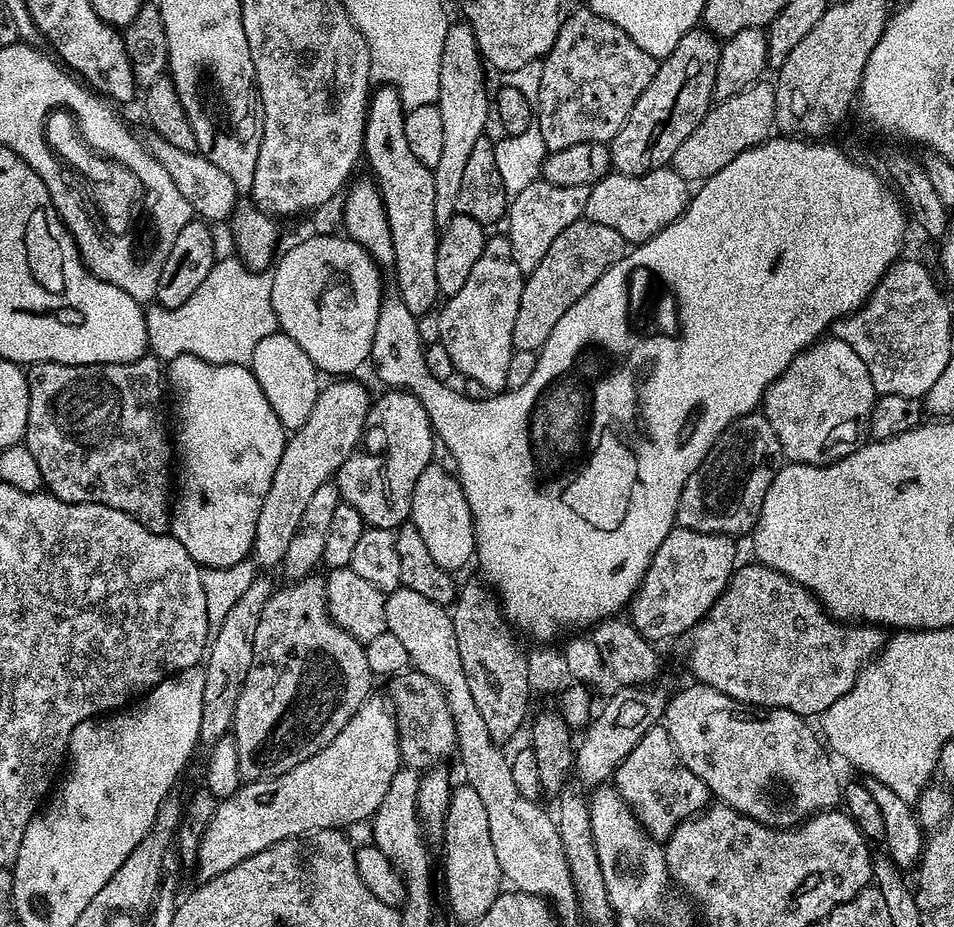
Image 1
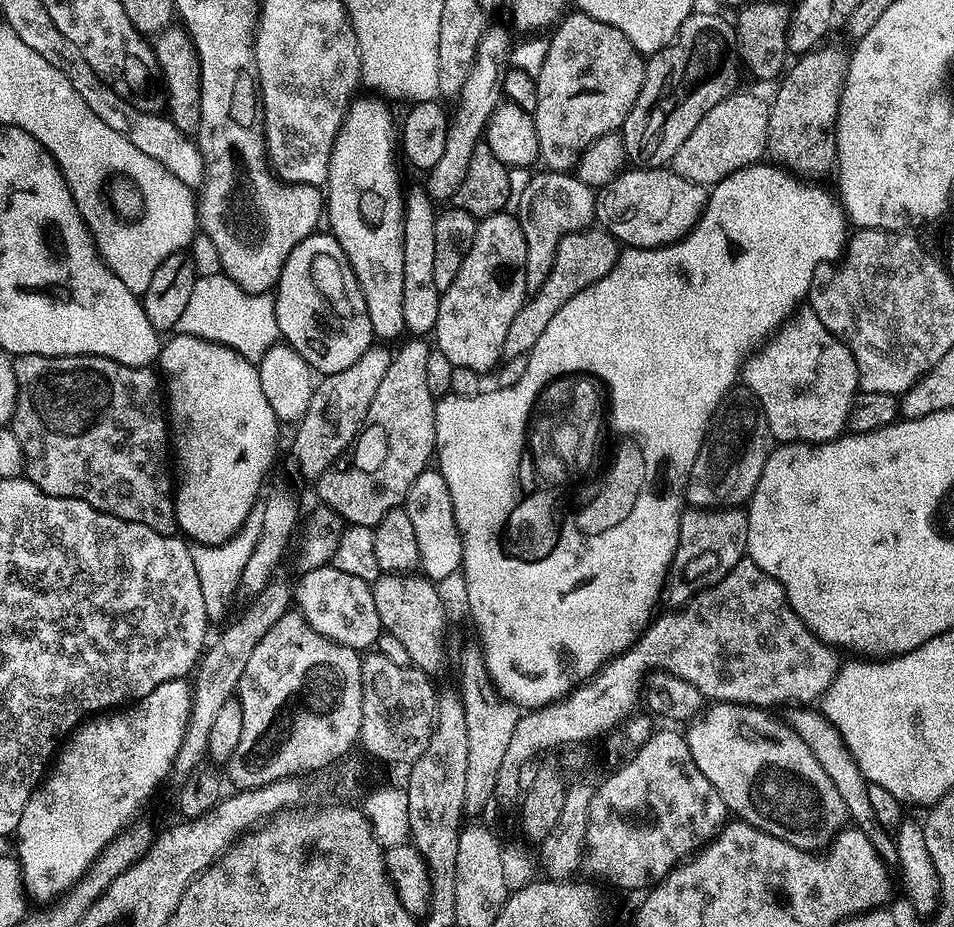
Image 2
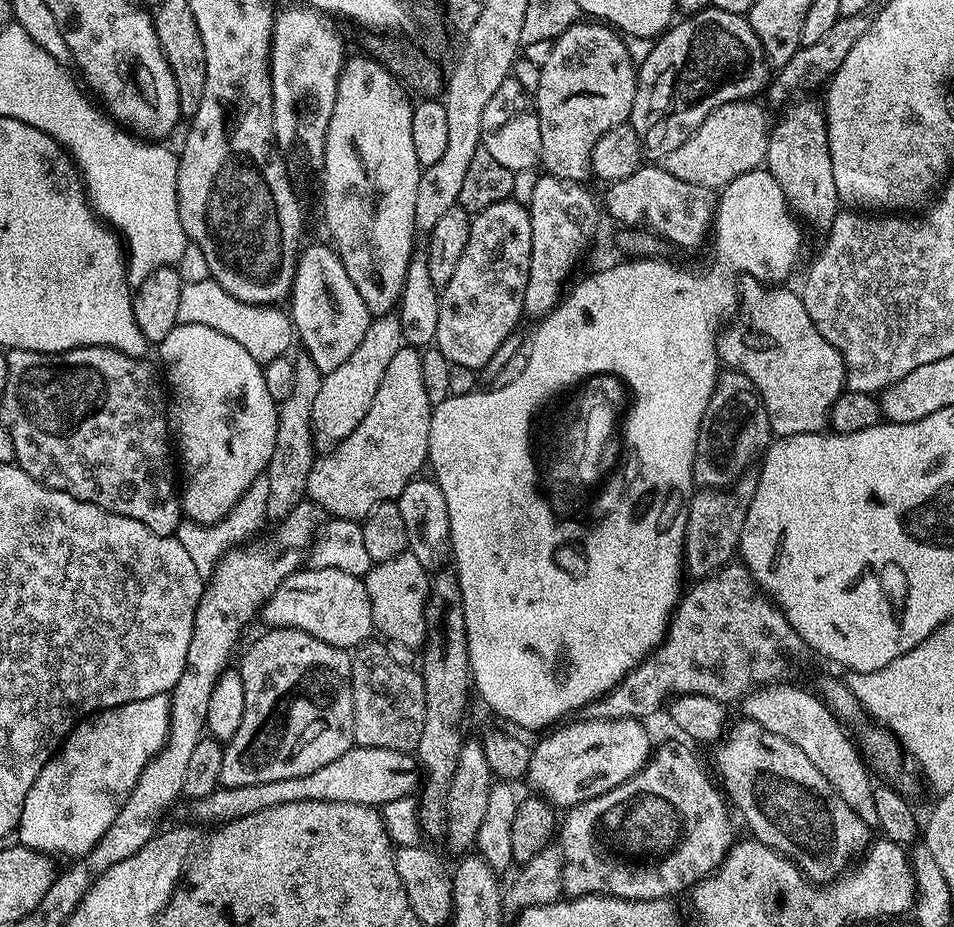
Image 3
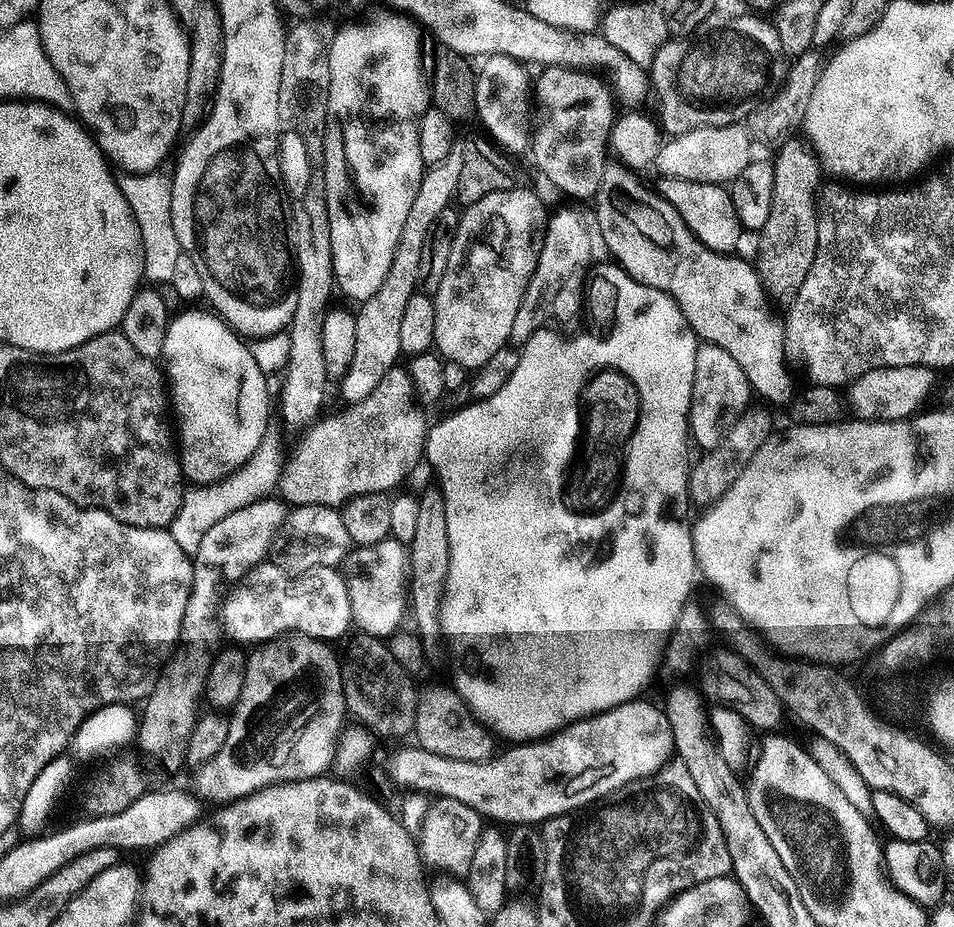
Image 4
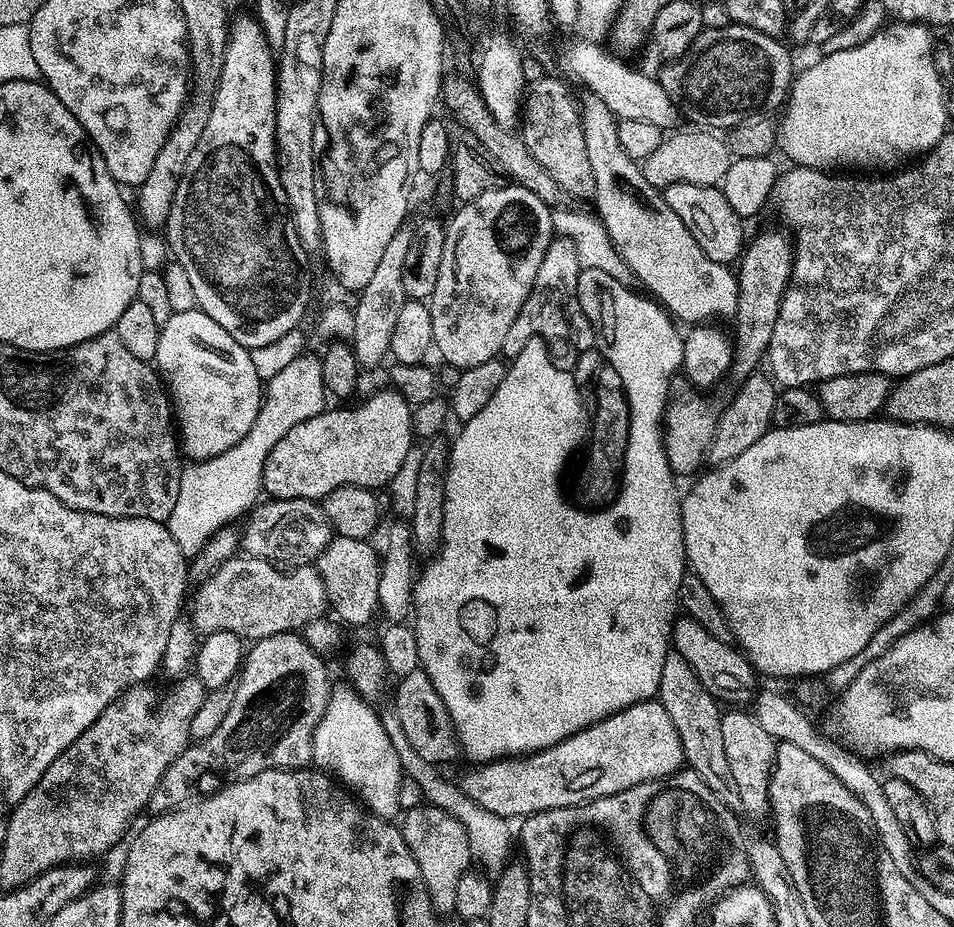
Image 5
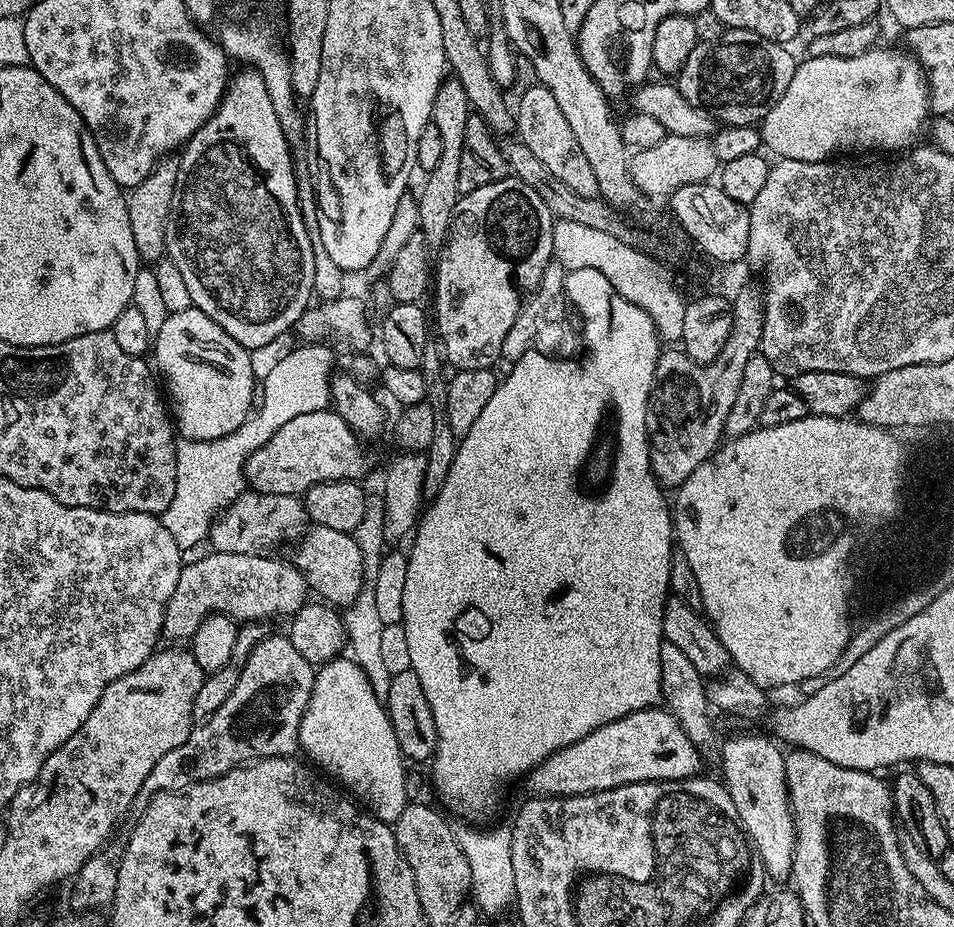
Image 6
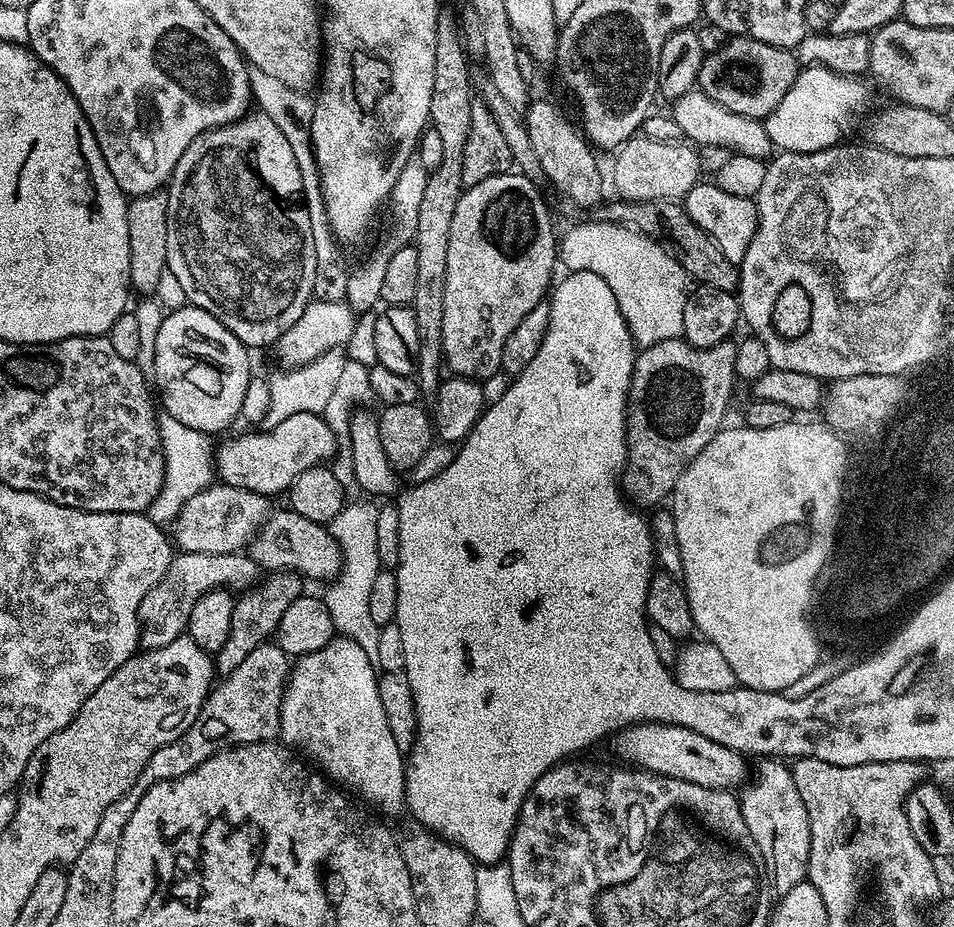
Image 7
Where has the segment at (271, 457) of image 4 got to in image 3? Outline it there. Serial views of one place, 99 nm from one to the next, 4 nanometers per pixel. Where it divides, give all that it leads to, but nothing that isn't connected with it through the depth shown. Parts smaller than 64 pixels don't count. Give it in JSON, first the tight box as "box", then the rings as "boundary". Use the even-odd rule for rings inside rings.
{"box":[175,475,270,576],"boundary":[[[262,475],[244,491],[242,498],[230,510],[230,514],[226,514],[226,518],[222,518],[217,524],[195,524],[187,518],[181,519],[175,537],[178,542],[182,542],[186,554],[190,554],[194,566],[198,566],[200,576],[211,576],[217,562],[229,550],[251,541],[257,535],[255,532],[266,524],[266,502],[270,502],[270,482],[267,475]]]}

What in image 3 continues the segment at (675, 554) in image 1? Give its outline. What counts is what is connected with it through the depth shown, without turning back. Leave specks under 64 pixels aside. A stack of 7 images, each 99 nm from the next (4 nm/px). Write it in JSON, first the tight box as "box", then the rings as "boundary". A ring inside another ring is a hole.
{"box":[683,468,759,578],"boundary":[[[747,468],[730,490],[700,490],[688,501],[688,521],[684,535],[683,567],[692,578],[703,578],[733,563],[740,547],[746,514],[758,486],[759,471]]]}

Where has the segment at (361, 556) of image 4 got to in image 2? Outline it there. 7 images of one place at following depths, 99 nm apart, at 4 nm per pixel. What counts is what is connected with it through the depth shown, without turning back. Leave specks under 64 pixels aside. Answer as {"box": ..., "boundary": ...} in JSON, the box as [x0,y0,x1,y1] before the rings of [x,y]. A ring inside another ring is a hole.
{"box":[372,574,448,678],"boundary":[[[382,574],[372,584],[381,629],[402,642],[402,647],[410,653],[411,667],[420,668],[433,678],[439,677],[439,672],[448,664],[448,616],[436,588],[439,587],[433,581],[420,574]]]}

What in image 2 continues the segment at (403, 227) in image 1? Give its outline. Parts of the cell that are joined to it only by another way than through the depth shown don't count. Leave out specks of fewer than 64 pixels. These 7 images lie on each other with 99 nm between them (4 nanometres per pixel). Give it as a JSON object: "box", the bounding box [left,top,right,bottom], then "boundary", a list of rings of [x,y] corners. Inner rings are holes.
{"box":[402,191,440,338],"boundary":[[[427,191],[408,192],[404,198],[404,229],[402,230],[402,316],[405,329],[413,337],[424,338],[438,322],[440,291],[434,283],[434,222],[437,205]]]}

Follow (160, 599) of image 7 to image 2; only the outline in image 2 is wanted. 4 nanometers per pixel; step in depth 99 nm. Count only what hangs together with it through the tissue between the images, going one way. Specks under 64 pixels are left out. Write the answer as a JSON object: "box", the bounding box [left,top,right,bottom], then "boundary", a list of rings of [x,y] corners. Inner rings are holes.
{"box":[294,566,382,650],"boundary":[[[335,566],[315,568],[301,577],[294,588],[294,600],[318,634],[357,650],[368,650],[375,645],[382,629],[369,581],[354,578],[354,574],[346,574],[346,570]]]}

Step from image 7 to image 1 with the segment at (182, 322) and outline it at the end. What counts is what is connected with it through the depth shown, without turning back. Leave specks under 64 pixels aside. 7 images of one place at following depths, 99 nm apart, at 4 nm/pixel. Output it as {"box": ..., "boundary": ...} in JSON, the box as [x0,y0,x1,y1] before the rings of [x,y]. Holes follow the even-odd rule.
{"box":[166,352,286,569],"boundary":[[[188,352],[182,353],[178,358],[167,361],[166,364],[166,384],[170,389],[170,408],[176,411],[176,428],[174,424],[174,452],[178,457],[178,468],[180,464],[180,489],[175,489],[174,503],[170,508],[170,535],[178,542],[182,542],[182,546],[186,546],[186,554],[190,554],[190,558],[194,558],[194,562],[199,564],[201,569],[206,568],[232,568],[238,562],[249,559],[252,543],[254,542],[254,530],[256,529],[256,523],[258,522],[258,510],[262,510],[262,502],[266,502],[266,490],[270,490],[270,482],[274,482],[274,470],[278,470],[278,462],[282,458],[282,450],[286,443],[286,429],[280,424],[277,414],[271,409],[270,402],[267,401],[266,394],[263,393],[262,386],[258,384],[258,378],[252,372],[251,367],[243,364],[211,364],[206,362],[202,358],[197,356],[191,356]]]}

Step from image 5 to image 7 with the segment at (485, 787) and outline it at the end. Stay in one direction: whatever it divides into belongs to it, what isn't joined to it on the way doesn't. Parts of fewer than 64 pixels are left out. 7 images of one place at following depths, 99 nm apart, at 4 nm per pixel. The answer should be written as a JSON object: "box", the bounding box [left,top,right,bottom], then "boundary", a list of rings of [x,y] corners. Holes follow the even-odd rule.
{"box":[615,722,750,790],"boundary":[[[641,722],[623,729],[615,740],[616,752],[624,759],[621,761],[625,765],[635,766],[645,772],[657,772],[659,776],[721,790],[739,789],[750,776],[750,764],[748,768],[749,761],[745,753],[718,746],[718,742],[710,742],[710,738],[702,738],[702,734],[694,734],[694,730],[677,724]]]}

